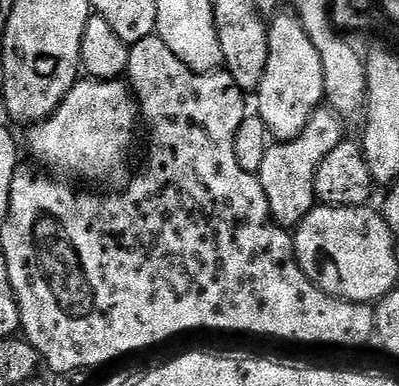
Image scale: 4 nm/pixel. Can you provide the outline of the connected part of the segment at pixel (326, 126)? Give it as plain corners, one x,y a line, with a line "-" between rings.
327,107
317,108
310,118
306,130
298,134
298,138
273,143
266,150
266,158
262,158
262,166
258,173
260,185
270,202
270,214
280,227
295,229
317,207
314,178
318,174
318,166
322,166
322,158
334,150
334,146
342,143
340,136
341,121

